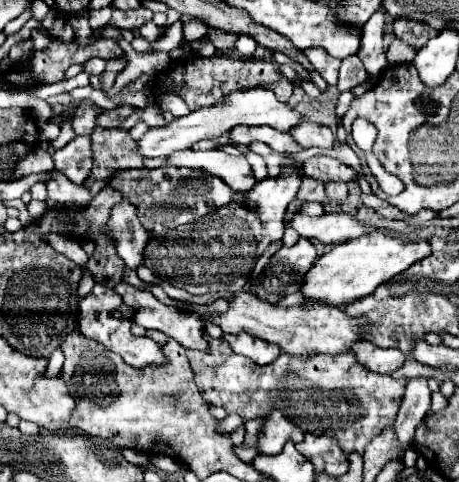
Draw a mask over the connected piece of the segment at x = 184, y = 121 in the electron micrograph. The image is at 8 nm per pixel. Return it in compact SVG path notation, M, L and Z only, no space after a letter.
M248 89L248 91L236 91L228 95L220 105L196 109L188 113L186 117L174 119L162 127L150 127L150 131L138 139L138 153L142 157L164 157L172 155L174 151L188 149L192 143L200 139L218 139L220 135L226 135L236 125L270 125L278 131L290 131L304 119L302 113L294 111L288 103L282 103L276 99L276 95L270 89Z

